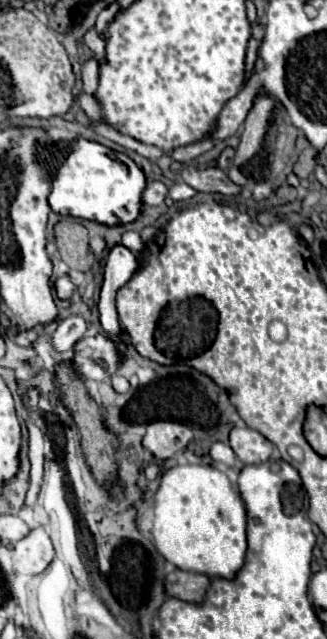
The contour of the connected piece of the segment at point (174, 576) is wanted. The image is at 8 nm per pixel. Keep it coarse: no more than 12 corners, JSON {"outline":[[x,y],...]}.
{"outline":[[173,570],[163,580],[167,596],[201,602],[209,578]]}

